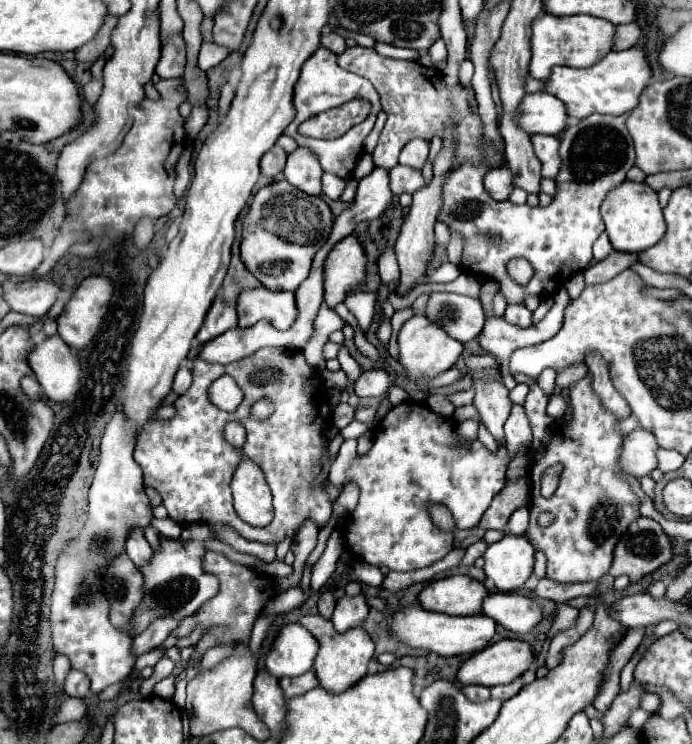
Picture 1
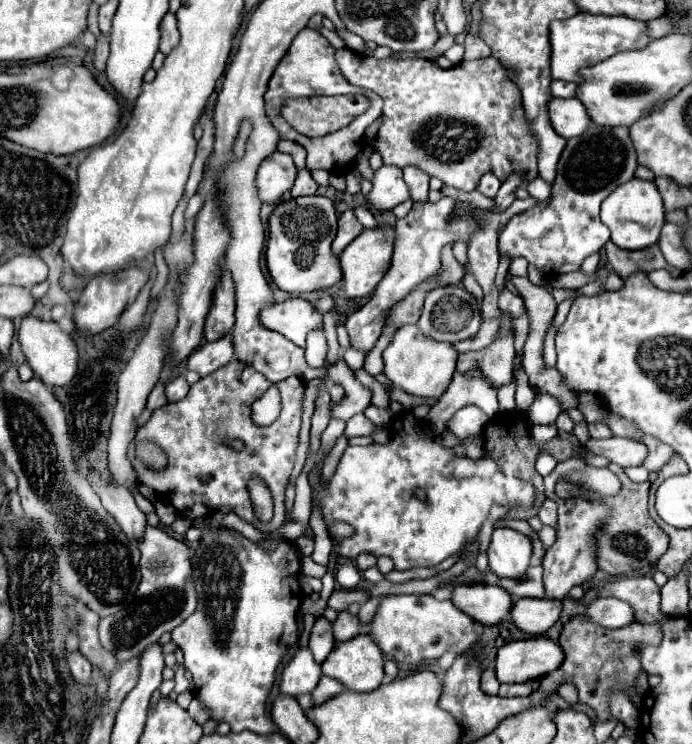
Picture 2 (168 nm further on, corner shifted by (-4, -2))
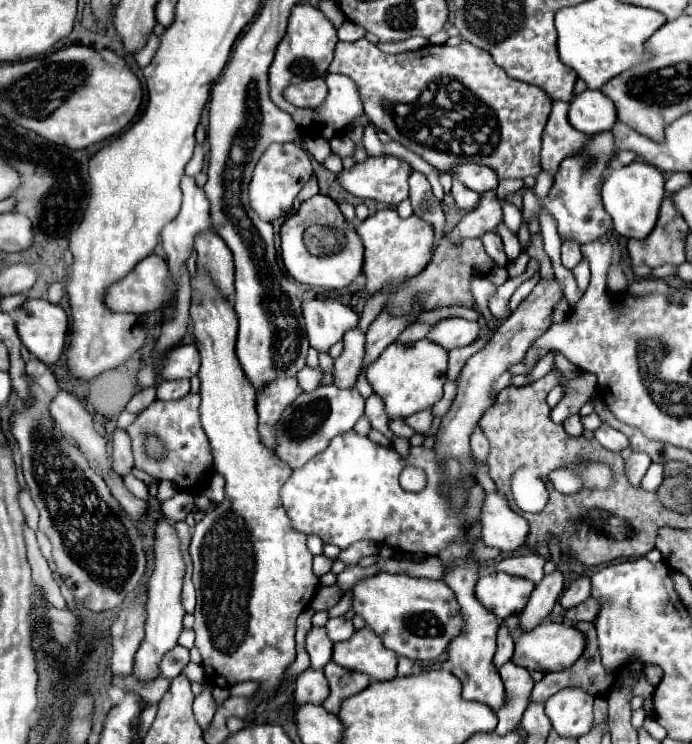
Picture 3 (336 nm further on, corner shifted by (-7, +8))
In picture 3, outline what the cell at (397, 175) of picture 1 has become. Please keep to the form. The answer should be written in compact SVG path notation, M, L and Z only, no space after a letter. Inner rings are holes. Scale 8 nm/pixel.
M376 156L376 158L366 158L364 162L356 162L352 168L348 170L344 168L342 172L338 172L338 184L346 192L362 200L376 200L388 206L398 206L402 200L408 198L410 174L412 174L412 168L406 160L400 160L396 156Z

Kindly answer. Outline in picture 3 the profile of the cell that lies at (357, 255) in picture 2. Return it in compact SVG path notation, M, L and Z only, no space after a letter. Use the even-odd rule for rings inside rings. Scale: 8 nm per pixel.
M384 208L378 210L374 216L368 216L360 226L358 234L364 242L364 274L366 274L366 290L368 292L378 292L380 288L392 284L392 282L402 282L406 278L412 278L428 266L432 260L432 250L434 250L434 234L428 222L416 218L414 214L406 220L398 216L396 210Z

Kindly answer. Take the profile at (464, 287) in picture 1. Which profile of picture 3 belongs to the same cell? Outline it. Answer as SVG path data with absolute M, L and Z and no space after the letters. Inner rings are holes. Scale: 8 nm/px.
M450 316L450 318L442 318L440 322L436 322L432 326L432 332L428 332L426 340L436 342L444 350L454 350L454 348L472 344L478 338L478 332L480 332L478 322Z

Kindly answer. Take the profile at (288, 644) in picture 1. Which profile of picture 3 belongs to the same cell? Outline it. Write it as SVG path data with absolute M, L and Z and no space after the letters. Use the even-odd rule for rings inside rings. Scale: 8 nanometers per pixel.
M306 670L296 678L296 704L324 704L324 698L328 698L328 682L324 678L322 670Z

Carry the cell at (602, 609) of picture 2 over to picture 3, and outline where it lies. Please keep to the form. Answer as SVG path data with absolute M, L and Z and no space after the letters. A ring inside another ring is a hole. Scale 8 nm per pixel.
M588 598L580 606L566 610L564 620L568 620L568 622L594 622L594 618L598 616L598 610L600 610L600 604L594 598Z

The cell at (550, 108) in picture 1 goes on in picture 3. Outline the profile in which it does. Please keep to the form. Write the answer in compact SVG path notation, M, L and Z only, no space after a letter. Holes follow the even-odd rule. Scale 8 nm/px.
M586 90L580 96L574 96L568 118L576 130L586 134L608 132L618 122L614 102L604 98L600 90Z

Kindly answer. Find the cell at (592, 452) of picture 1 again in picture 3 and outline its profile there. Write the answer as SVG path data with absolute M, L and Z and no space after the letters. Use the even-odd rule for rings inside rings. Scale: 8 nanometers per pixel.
M560 570L552 572L550 576L544 576L544 580L536 584L530 602L520 612L520 632L534 630L536 624L540 624L544 618L550 616L552 608L556 606L562 594L562 588L564 588L564 578Z

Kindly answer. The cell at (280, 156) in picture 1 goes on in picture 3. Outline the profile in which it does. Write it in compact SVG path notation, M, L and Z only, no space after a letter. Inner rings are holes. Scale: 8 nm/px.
M272 144L272 146L268 146L268 150L262 154L262 158L258 160L258 164L252 172L250 192L248 192L252 210L260 218L264 218L266 222L288 216L298 192L310 180L310 176L312 176L310 156L302 146L298 146L298 144Z

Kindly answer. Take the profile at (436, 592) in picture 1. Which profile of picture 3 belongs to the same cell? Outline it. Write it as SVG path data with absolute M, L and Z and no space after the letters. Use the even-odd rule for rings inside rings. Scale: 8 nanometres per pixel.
M504 572L480 576L476 584L476 598L492 610L498 618L520 614L534 590L534 582L524 578L512 578Z

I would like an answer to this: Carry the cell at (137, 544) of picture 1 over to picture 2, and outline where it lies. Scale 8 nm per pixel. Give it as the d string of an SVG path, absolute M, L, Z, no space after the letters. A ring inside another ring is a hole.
M95 470L89 474L89 482L95 488L95 492L99 494L103 508L117 520L117 524L121 526L125 536L129 536L135 542L141 540L141 536L145 534L147 520L145 520L145 514L137 508L133 494L121 486L103 482Z

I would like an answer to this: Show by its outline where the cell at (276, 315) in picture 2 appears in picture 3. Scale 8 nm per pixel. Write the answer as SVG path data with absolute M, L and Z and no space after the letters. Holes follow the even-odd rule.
M310 300L302 304L310 346L328 352L332 344L342 342L344 334L358 326L360 316L346 304L334 300Z

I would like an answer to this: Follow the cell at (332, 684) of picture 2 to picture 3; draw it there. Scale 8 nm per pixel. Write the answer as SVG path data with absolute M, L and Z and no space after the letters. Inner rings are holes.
M328 662L324 666L324 674L330 684L330 696L324 702L324 708L332 714L338 714L338 710L346 698L362 692L370 684L370 678L366 674L350 672L350 670L338 666L336 662Z

